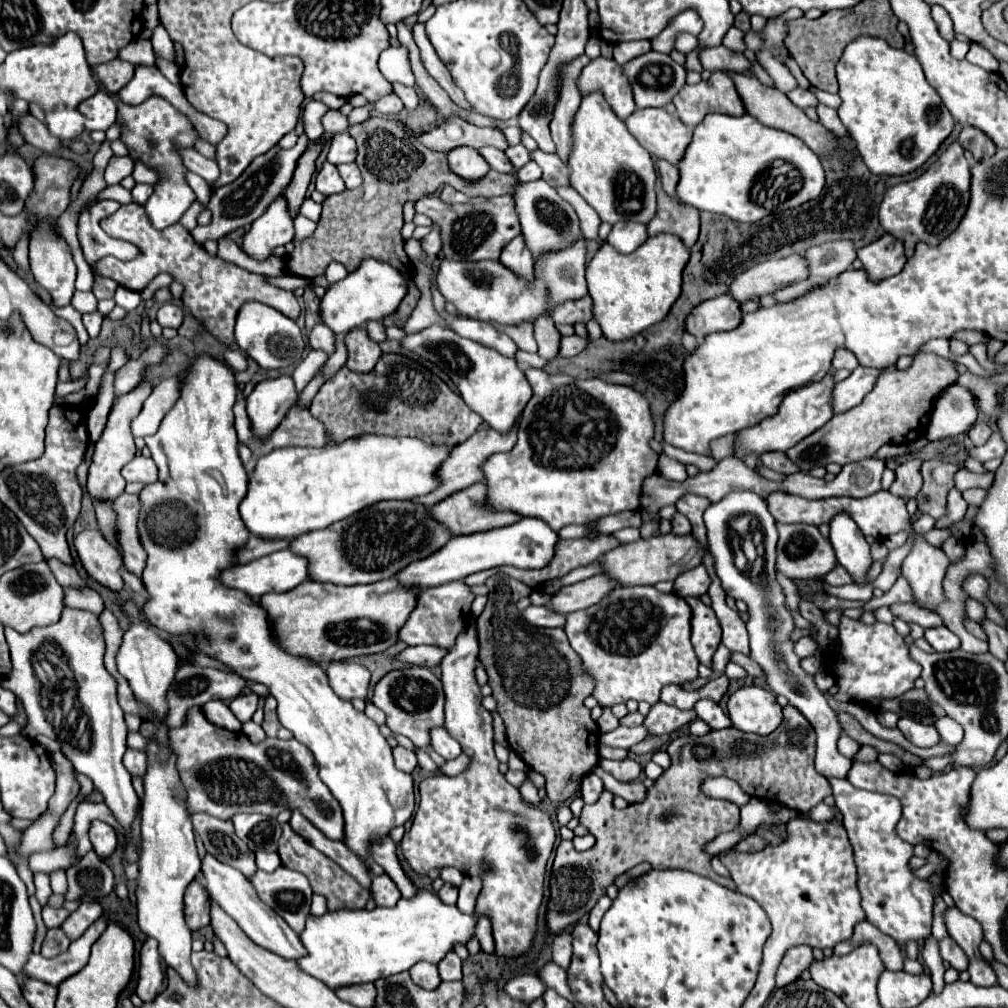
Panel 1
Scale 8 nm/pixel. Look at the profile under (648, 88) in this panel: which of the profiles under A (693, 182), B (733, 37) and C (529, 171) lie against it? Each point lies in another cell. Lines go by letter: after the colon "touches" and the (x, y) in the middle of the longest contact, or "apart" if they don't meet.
A: apart
B: apart
C: apart

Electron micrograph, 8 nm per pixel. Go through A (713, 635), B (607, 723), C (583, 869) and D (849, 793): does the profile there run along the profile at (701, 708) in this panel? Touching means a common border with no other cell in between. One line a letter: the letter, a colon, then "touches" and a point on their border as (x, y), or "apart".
A: apart
B: apart
C: touches (722, 728)
D: apart

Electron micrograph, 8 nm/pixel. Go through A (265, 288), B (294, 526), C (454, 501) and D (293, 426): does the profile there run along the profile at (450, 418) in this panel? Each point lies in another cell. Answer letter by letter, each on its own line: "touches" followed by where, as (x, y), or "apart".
A: apart
B: touches (394, 436)
C: apart
D: touches (322, 423)

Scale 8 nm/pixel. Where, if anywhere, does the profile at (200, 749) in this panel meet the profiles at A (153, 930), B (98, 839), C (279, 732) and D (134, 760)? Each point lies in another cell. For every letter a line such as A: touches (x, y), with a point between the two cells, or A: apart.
A: touches (181, 784)
B: apart
C: touches (279, 738)
D: apart

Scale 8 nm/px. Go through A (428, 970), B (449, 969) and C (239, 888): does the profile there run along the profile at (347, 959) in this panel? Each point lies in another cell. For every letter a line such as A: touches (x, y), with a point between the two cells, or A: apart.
A: touches (424, 961)
B: touches (444, 956)
C: touches (303, 946)

